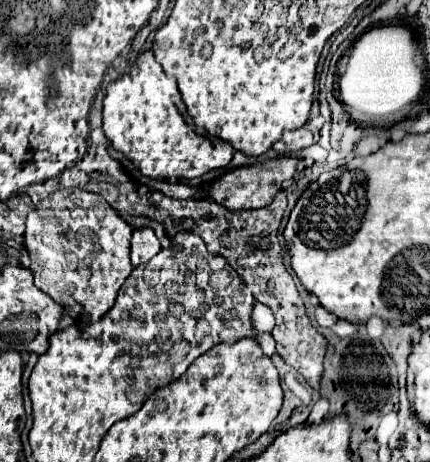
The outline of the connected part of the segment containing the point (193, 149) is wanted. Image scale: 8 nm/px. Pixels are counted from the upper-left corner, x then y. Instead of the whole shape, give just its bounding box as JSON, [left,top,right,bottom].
[103,50,235,180]

